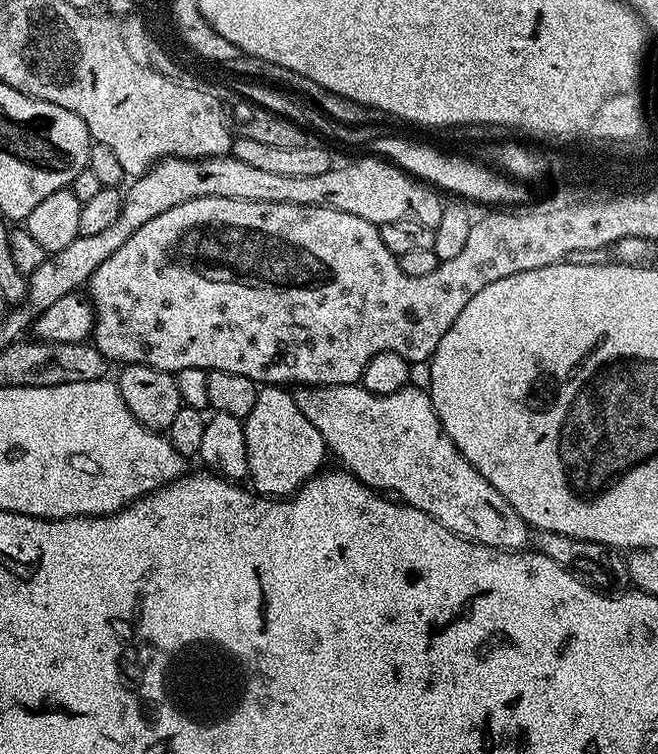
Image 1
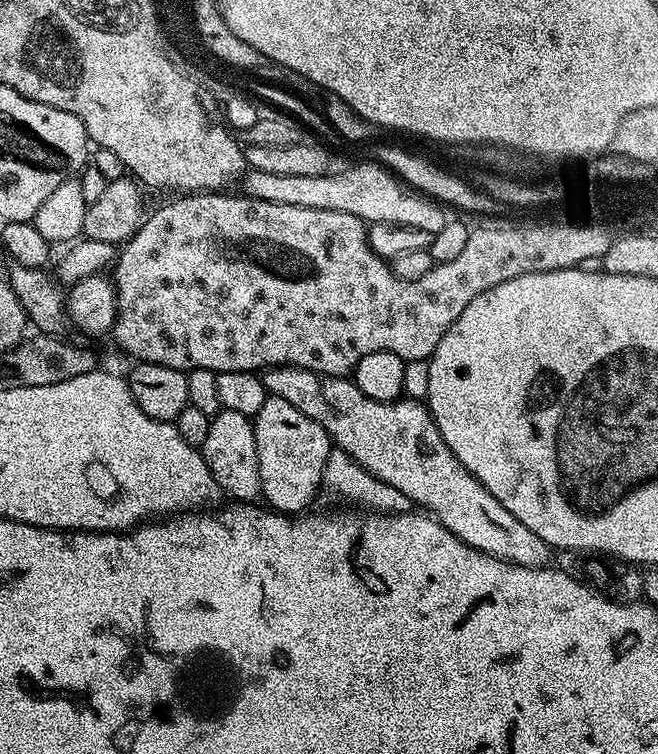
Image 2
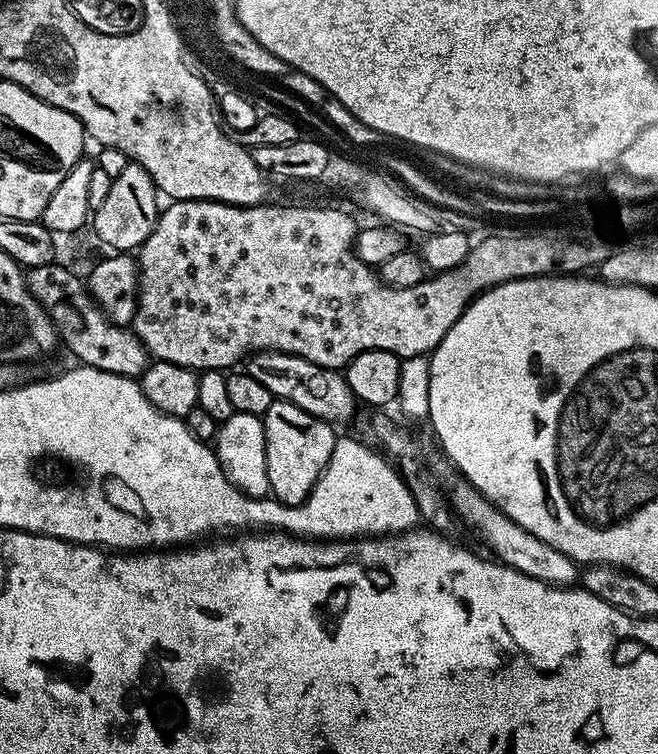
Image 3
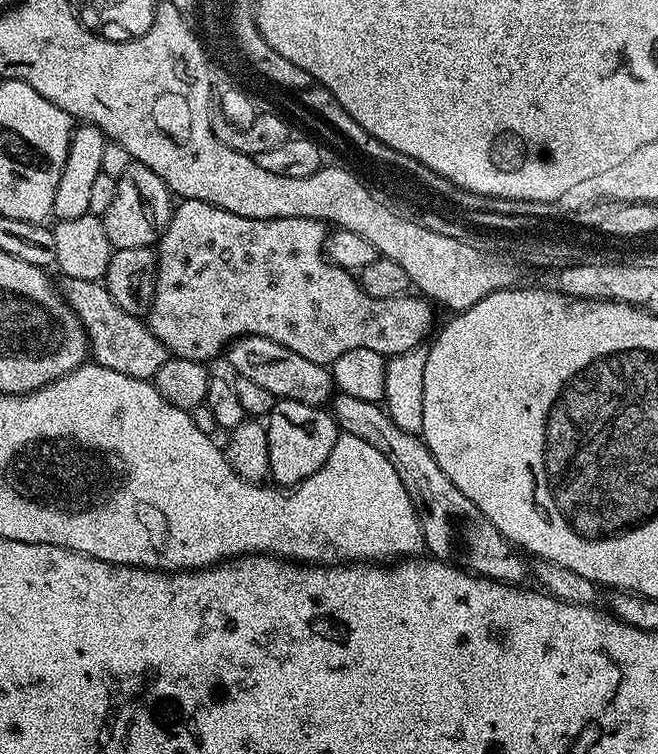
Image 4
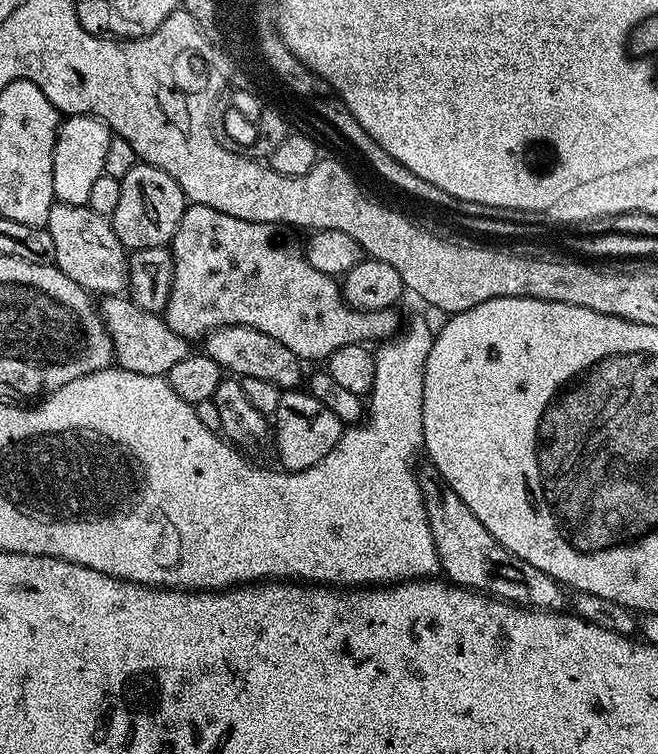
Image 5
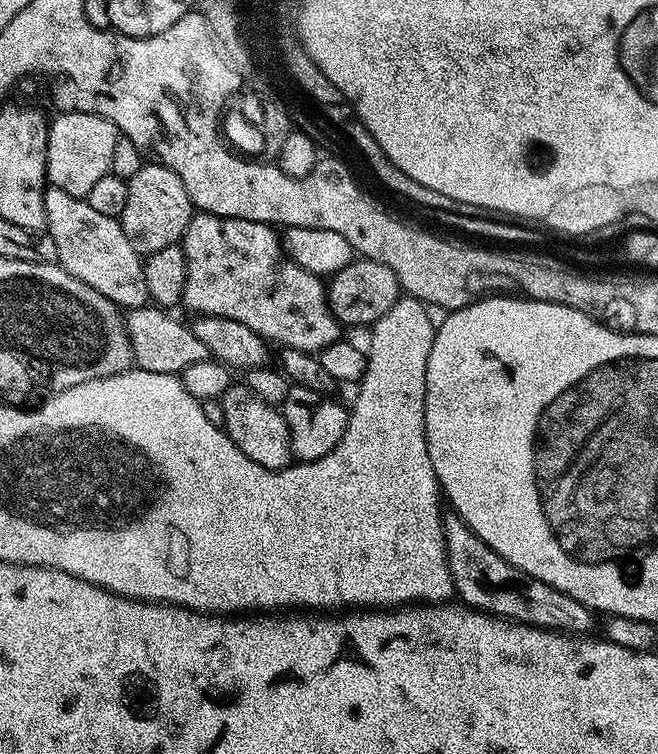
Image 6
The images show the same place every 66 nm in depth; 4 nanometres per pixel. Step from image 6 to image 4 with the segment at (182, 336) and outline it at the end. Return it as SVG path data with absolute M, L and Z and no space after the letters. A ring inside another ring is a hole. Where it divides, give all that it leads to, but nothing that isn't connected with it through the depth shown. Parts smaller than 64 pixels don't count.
M67 278L61 281L58 287L64 299L75 310L82 326L88 331L91 359L130 378L147 381L155 378L162 364L170 359L170 353L168 347L148 329L147 323L141 317L132 316L126 310L122 310L122 306L118 306L118 302L108 293L103 283Z

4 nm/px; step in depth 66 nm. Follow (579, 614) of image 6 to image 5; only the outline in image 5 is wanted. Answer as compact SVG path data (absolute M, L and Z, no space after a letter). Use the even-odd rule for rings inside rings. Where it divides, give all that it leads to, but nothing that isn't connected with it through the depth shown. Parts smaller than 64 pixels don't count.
M432 476L420 480L420 489L426 518L430 522L430 534L440 559L440 572L453 585L471 588L473 592L482 592L507 604L534 608L537 612L561 611L566 604L566 592L562 585L550 578L550 574L538 570L538 566L530 566L530 562L510 554L510 550L499 544L490 530L474 518L470 506L466 506L466 502L462 502L462 498L458 498L458 494L454 494L454 490L450 490L443 480Z

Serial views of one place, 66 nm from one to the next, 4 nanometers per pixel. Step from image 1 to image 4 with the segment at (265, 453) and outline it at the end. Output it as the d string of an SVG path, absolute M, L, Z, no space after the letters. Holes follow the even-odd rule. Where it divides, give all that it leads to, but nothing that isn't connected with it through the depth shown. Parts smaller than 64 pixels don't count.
M277 400L274 410L266 417L269 442L269 473L280 486L300 484L314 474L330 458L338 435L336 419L327 407L315 408L293 400Z

